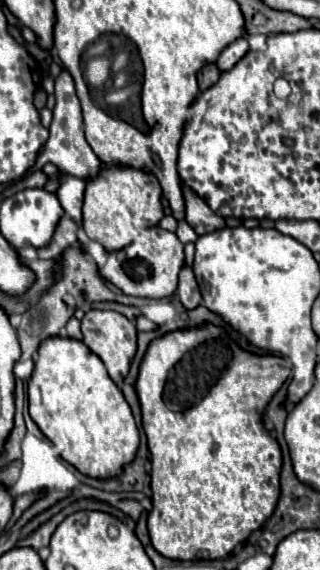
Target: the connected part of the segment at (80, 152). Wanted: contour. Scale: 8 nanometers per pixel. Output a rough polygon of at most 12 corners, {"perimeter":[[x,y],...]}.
{"perimeter":[[54,79],[50,139],[26,177],[54,163],[86,181],[100,159],[84,137],[74,79]]}

